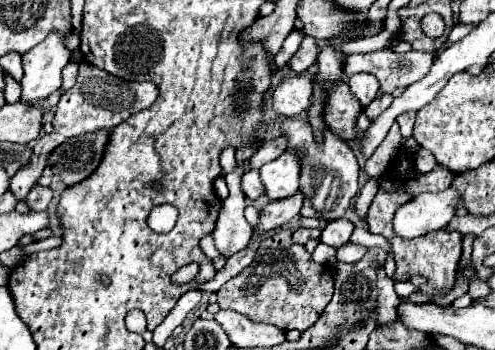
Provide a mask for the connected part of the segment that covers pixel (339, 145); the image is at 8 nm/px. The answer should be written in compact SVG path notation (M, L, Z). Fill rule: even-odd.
M285 120L283 134L289 138L289 142L301 142L301 146L305 148L305 160L301 168L301 190L305 192L305 200L301 216L317 216L323 220L341 218L349 210L351 200L359 194L359 164L351 146L343 140L337 140L333 132L325 132L325 144L317 148L317 144L313 144L313 132L305 120ZM311 198L329 198L329 210L313 206Z

